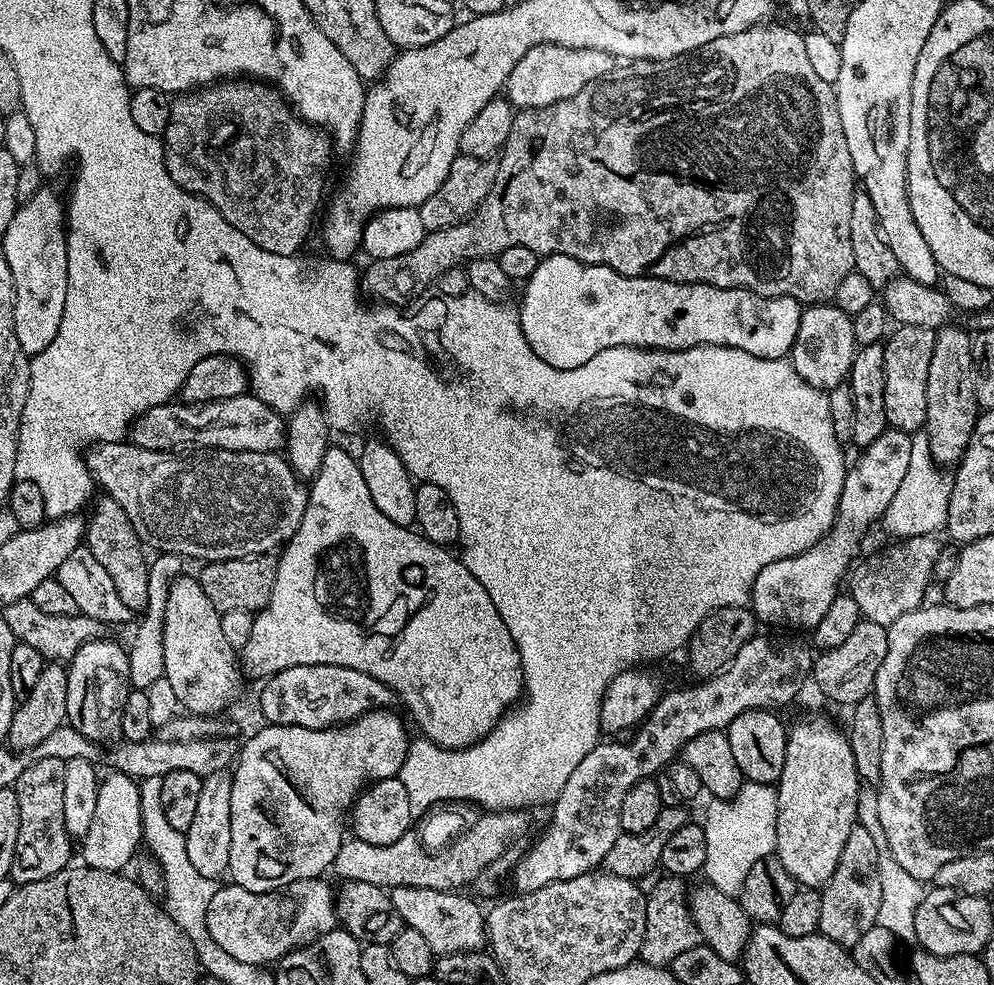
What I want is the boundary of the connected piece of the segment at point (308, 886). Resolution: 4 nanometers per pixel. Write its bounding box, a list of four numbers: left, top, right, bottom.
[208,878,338,966]

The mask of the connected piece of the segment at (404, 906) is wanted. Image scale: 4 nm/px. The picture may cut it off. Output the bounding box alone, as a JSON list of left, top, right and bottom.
[390,888,486,955]

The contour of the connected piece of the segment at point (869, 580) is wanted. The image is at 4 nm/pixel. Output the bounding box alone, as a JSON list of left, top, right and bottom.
[850,535,942,626]

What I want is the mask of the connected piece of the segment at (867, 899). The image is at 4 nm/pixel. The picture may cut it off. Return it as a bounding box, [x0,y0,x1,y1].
[819,826,882,949]

